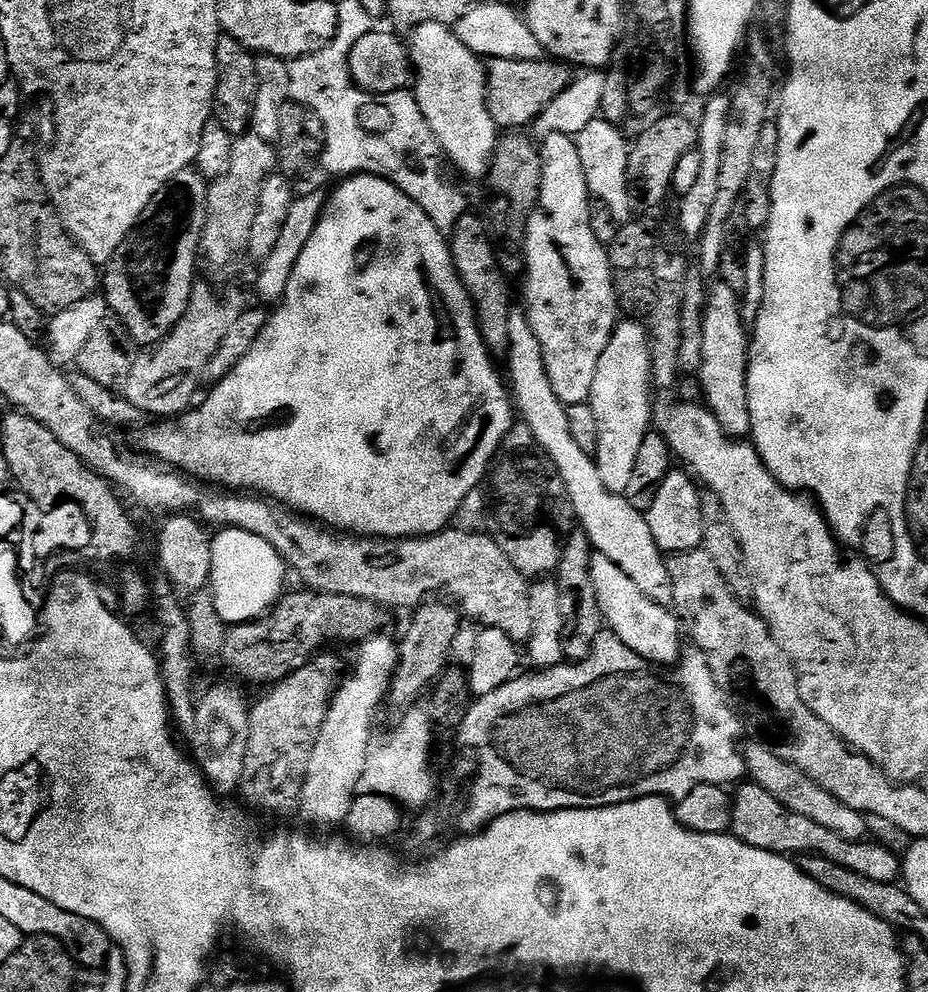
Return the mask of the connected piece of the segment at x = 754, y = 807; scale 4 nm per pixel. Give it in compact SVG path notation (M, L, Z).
M751 782L744 783L739 785L741 788L732 796L730 832L737 840L758 850L777 854L825 856L830 858L830 862L838 862L838 866L846 866L846 870L854 870L858 874L866 874L866 878L874 878L874 882L894 884L901 879L901 857L895 856L890 849L883 848L880 844L871 844L868 838L845 840L842 834L826 830L826 826L818 826L818 822L782 806L782 802L778 802L774 794L762 790L762 786Z

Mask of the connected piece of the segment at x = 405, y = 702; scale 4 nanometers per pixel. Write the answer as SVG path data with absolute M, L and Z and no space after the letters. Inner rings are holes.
M442 602L421 603L412 613L408 628L400 638L398 644L398 659L395 673L389 684L388 702L400 708L409 709L411 704L444 672L447 667L447 658L450 654L452 644L460 628L462 621L459 611L453 605L446 605Z

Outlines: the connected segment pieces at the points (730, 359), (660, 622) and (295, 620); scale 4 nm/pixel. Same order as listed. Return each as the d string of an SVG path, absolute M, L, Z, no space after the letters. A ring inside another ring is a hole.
M722 282L709 287L704 301L704 321L702 322L702 360L700 362L700 385L704 391L702 400L712 417L718 422L724 433L733 438L744 438L752 431L750 406L748 402L748 341L749 329L744 328L744 316L741 297L730 286Z
M599 554L593 555L591 570L594 590L597 591L598 606L603 616L603 623L631 652L641 656L649 664L653 666L675 665L682 655L682 647L680 648L682 625L679 619L665 605L646 598L646 594L642 594L642 590L638 590L638 586L634 586L634 582L630 582L630 578L626 578L626 574L622 574L622 570L618 570L618 566L614 566L614 562L610 562L610 558Z
M300 590L304 592L285 591L280 599L272 605L270 611L258 620L250 620L247 624L231 625L226 631L222 663L236 676L245 680L243 683L264 684L271 686L279 680L295 672L302 664L308 663L317 655L316 652L324 644L327 636L337 636L340 640L356 640L363 642L369 636L379 633L381 605L372 600L362 598L350 598L338 594L326 594L325 592L314 592L311 590Z

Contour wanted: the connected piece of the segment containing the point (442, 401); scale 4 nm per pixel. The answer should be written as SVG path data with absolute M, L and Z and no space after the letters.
M357 174L341 179L337 184L340 185L333 190L332 197L330 195L327 197L324 210L320 213L320 220L317 221L316 228L310 234L302 254L298 254L298 262L294 262L294 270L290 274L290 282L286 286L282 299L275 305L275 308L277 307L276 313L274 310L269 315L268 324L261 331L260 337L254 342L251 350L241 358L241 361L225 377L211 385L212 393L204 401L202 401L203 399L199 401L199 404L201 403L200 408L198 404L198 406L183 413L177 420L168 418L163 422L153 423L156 424L153 428L146 429L140 436L140 444L145 448L141 449L151 459L167 464L189 476L195 476L197 480L205 481L213 486L219 486L224 490L247 490L253 494L269 497L277 500L285 508L290 508L293 512L300 513L305 518L323 522L333 530L341 528L348 534L356 533L362 536L379 536L381 538L429 536L433 532L443 532L445 528L449 527L453 523L452 515L463 506L464 499L476 487L476 491L481 487L488 471L488 464L492 461L492 456L498 450L502 438L512 429L514 423L514 404L510 399L510 392L506 387L505 381L502 379L502 376L502 381L500 381L500 376L496 373L495 366L492 365L494 363L493 357L482 342L482 334L476 325L476 312L472 308L472 299L469 298L468 292L464 289L462 282L458 278L445 233L440 232L438 226L434 226L434 222L430 222L430 218L422 210L422 206L415 204L402 190L398 190L398 186L394 186L391 182L384 180L380 176Z

